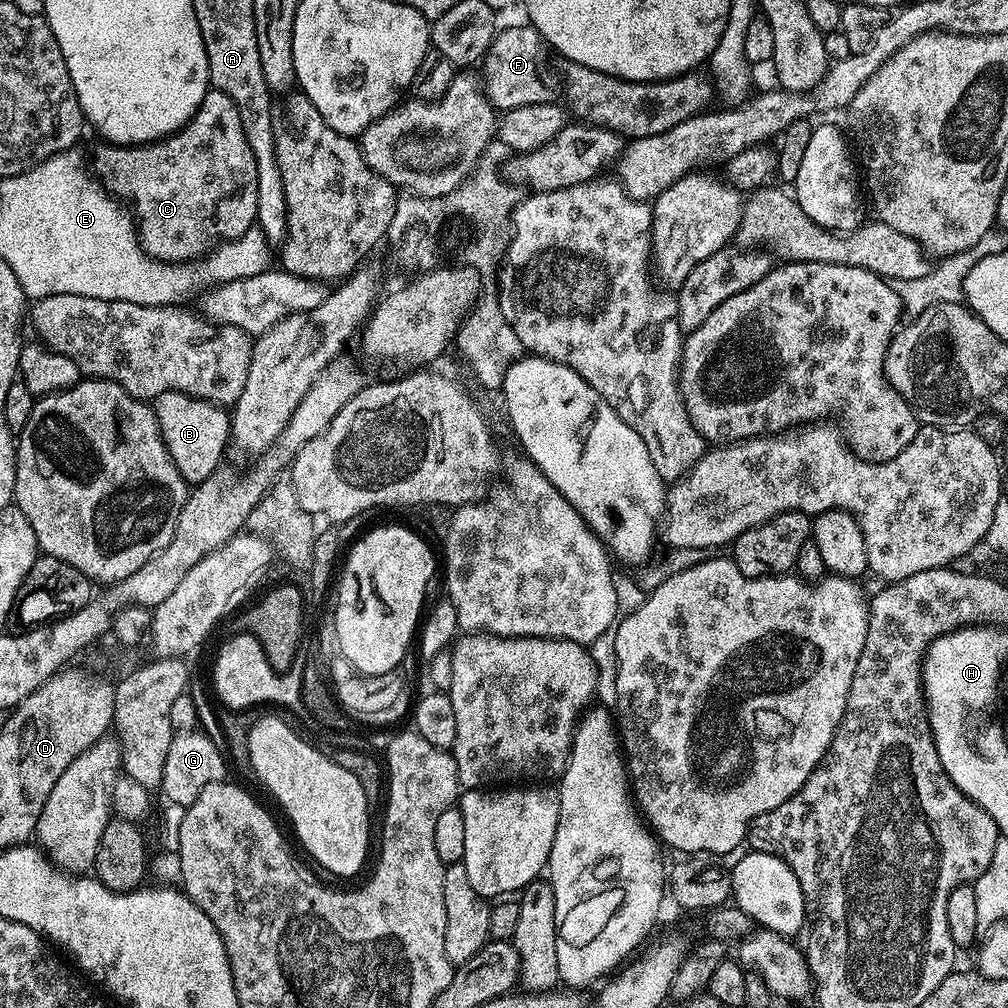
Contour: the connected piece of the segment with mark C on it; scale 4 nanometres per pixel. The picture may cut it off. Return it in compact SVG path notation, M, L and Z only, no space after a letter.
M212 88L206 98L202 98L202 106L198 106L188 125L179 128L173 136L153 140L150 144L117 146L105 143L103 147L96 152L95 173L113 193L122 198L129 196L136 203L134 216L138 221L140 244L149 256L165 262L184 262L196 254L191 252L236 239L256 224L258 166L250 142L246 142L238 106L234 106L230 94Z

